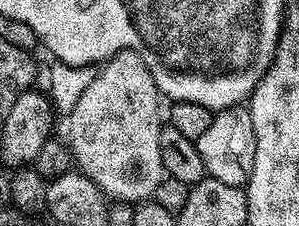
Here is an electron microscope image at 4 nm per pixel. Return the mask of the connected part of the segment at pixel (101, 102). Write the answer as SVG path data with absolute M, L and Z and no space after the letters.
M125 50L101 64L92 85L81 94L80 101L68 116L68 146L73 166L87 175L101 189L103 195L111 200L131 205L149 200L156 185L160 185L164 177L160 161L160 133L164 123L163 120L158 120L158 99L160 100L160 92L152 73L148 73L148 65L144 65L144 61L135 51Z

